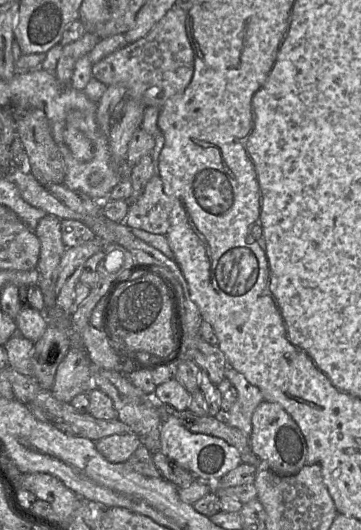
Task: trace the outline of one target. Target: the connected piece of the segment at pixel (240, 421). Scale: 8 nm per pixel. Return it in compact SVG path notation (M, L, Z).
M227 362L224 375L236 388L237 399L228 413L221 413L221 417L228 425L238 428L249 437L252 432L253 412L264 400L262 393L243 374L227 365Z

